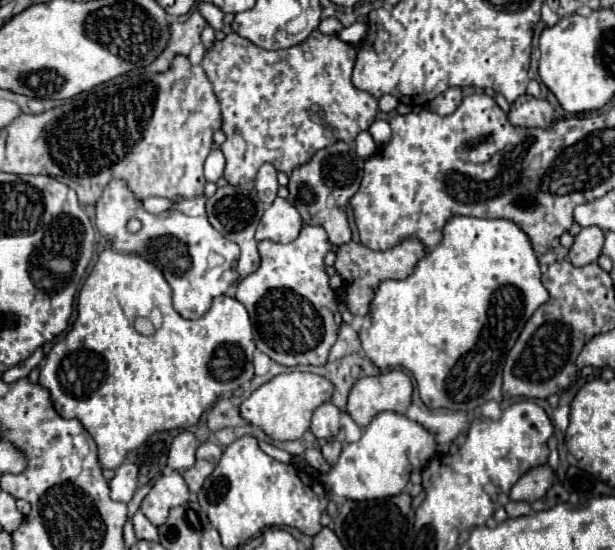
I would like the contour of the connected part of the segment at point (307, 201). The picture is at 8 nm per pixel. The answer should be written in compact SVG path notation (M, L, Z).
M336 141L334 145L316 151L308 163L298 165L290 173L288 201L298 209L306 225L324 227L332 245L344 245L344 243L350 243L352 239L348 217L346 217L346 205L348 205L348 199L360 187L362 167L364 167L364 159L356 153L356 149L350 143Z

